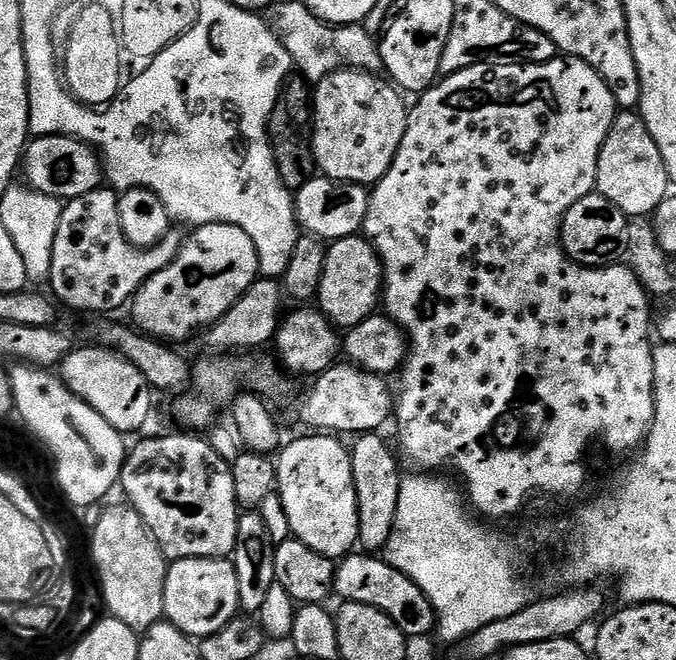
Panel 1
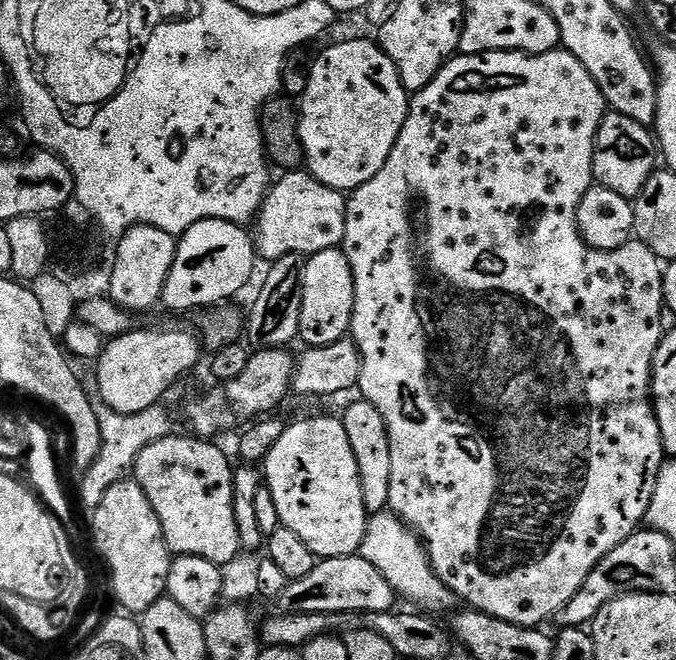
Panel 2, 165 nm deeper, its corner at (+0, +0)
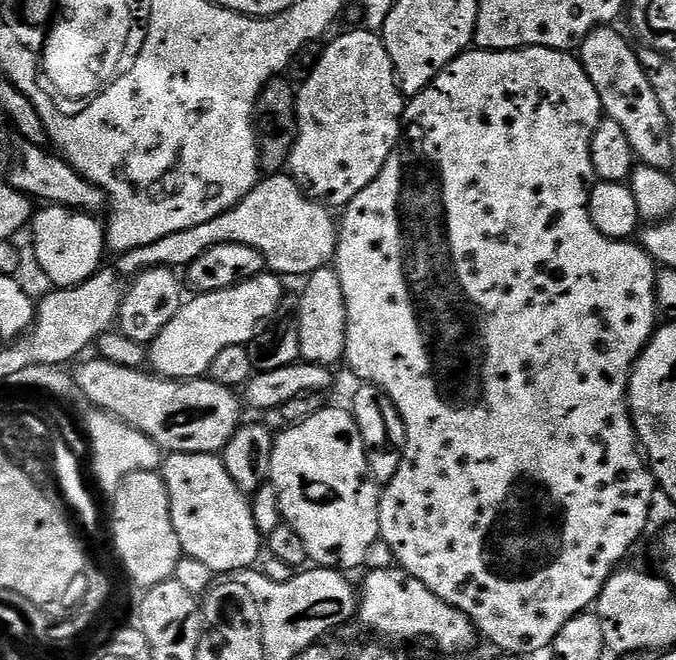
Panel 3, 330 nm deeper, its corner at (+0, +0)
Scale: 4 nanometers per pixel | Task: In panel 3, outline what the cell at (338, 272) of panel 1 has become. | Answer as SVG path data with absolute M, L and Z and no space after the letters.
M325 266L303 281L304 293L300 296L300 321L295 325L300 335L300 354L309 364L336 366L344 360L346 346L346 302L342 282L335 267Z

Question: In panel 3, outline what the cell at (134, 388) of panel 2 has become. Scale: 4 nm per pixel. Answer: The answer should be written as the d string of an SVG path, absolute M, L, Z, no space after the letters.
M261 274L229 288L193 295L194 298L189 304L188 301L181 303L178 314L174 314L172 321L152 341L150 345L151 367L161 377L170 380L194 380L203 377L214 362L214 357L222 350L226 350L226 346L249 345L256 339L262 328L260 323L270 319L279 310L280 303L284 300L284 284L285 281L275 274Z

